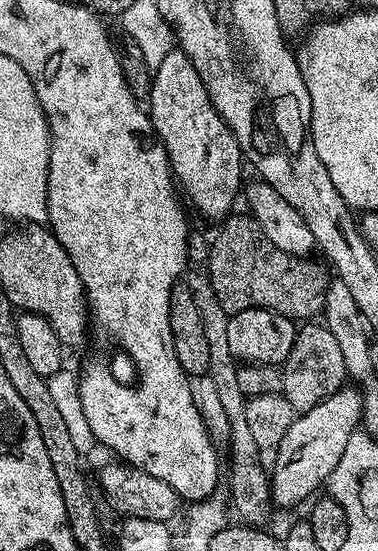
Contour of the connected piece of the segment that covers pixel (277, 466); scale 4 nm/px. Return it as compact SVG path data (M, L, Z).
M342 387L335 395L323 399L323 403L311 407L311 411L294 416L291 427L287 427L287 435L283 435L276 447L273 469L271 465L269 492L272 504L279 507L308 502L314 496L312 493L328 482L335 467L339 467L343 447L347 447L347 439L351 439L360 425L361 390L357 387Z

